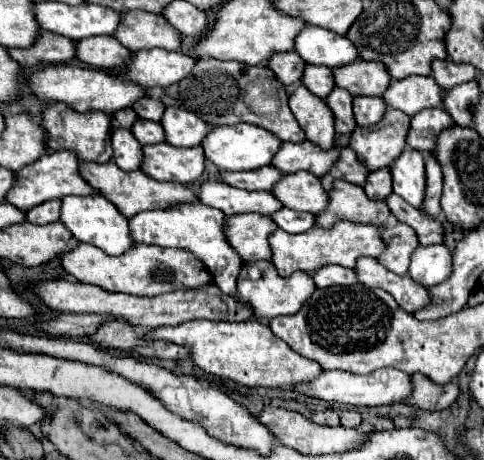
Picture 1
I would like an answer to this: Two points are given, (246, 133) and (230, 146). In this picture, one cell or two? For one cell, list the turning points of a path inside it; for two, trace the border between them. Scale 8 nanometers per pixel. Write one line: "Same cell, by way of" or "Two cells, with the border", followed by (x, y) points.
Same cell, by way of (239, 145)

